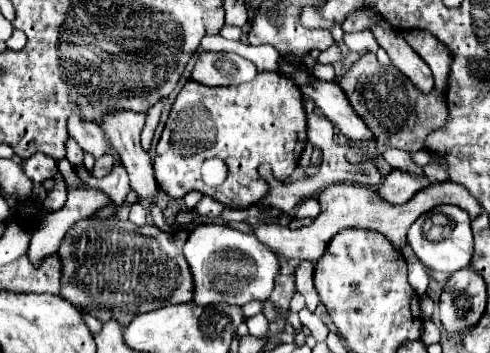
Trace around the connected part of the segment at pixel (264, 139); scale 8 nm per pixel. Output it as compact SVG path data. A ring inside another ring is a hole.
M258 72L250 84L217 87L190 80L176 96L158 140L154 174L158 186L174 198L198 190L228 208L248 208L258 204L270 192L270 184L258 176L256 168L262 162L268 162L280 182L288 180L298 166L306 142L302 92L298 92L298 86L288 76L278 72ZM208 132L216 132L210 146ZM212 156L218 156L228 166L228 178L216 188L206 186L200 176L202 162Z

